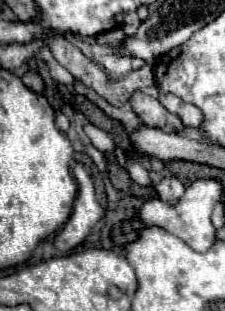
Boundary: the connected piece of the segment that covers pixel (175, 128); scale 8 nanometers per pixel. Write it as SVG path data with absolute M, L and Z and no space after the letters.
M134 91L130 97L130 105L134 109L134 113L144 121L144 125L148 127L156 127L162 129L166 133L178 133L184 129L182 121L178 117L174 117L170 111L166 111L158 99L144 95L142 91Z

